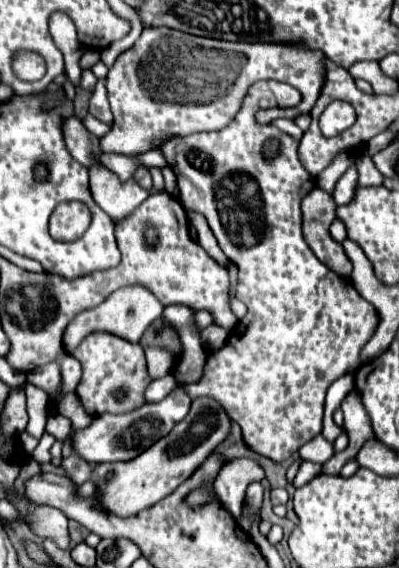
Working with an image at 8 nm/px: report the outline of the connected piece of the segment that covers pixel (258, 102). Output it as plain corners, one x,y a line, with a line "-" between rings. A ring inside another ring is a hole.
258,81
254,83
248,93
244,97
244,103
242,103
242,109
236,113
236,117
232,119
230,125
226,125
224,129
220,131
208,131
208,133
196,133
196,135
188,135
184,139
170,139
168,143
164,143
164,147
160,147
170,163
170,169
176,173
176,179
178,179
178,189
180,189
180,203
184,203
184,209
188,211
194,211
194,213
200,213
206,217
214,237
218,239
218,245
222,247
222,251
226,253
226,257
236,263
238,267
238,283
236,283
236,297
240,301
244,301
248,305
248,313
244,319
238,321
238,325
232,329
228,341
224,347
216,349
216,351
210,351
208,353
208,363
206,363
206,371
204,371
204,379
202,383
192,383
192,385
186,385
186,391
192,399
200,397
200,395
206,395
206,397
212,397
216,399
218,403
224,405
224,409
228,411
230,419
236,421
240,427
242,427
242,435
244,435
244,441
248,443
250,449
254,449
256,453
264,455
264,457
270,457
274,461
284,461
288,459
292,453
296,453
308,439
312,439
312,435
318,435
322,433
322,417
324,417
324,397
326,397
326,391
328,387
342,375
354,371
358,365
360,365
360,351
362,347
370,341
370,337
374,335
376,327
378,327
378,311
376,307
372,307
372,303
368,303
352,285
350,279
346,277
340,277
336,275
332,269
328,269
324,263
318,261
318,257
312,253
312,249
306,245
304,241
304,235
302,235
302,211
300,211
300,201
304,199
304,195
308,195
314,187
316,187
316,179
304,169
300,157
298,157
298,141
294,137
290,137
288,133
282,133
278,127
274,125
258,125
254,123
254,111
258,109
268,109
268,107
292,107
292,105
298,105
302,99
300,91
296,91
292,85
286,85
286,83
280,83
280,81
-
264,139
280,139
280,143
284,143
284,151
280,151
280,155
272,161
264,161
264,157
260,155
260,147
264,145
-
242,189
258,189
262,193
262,197
258,197
256,193
242,193

